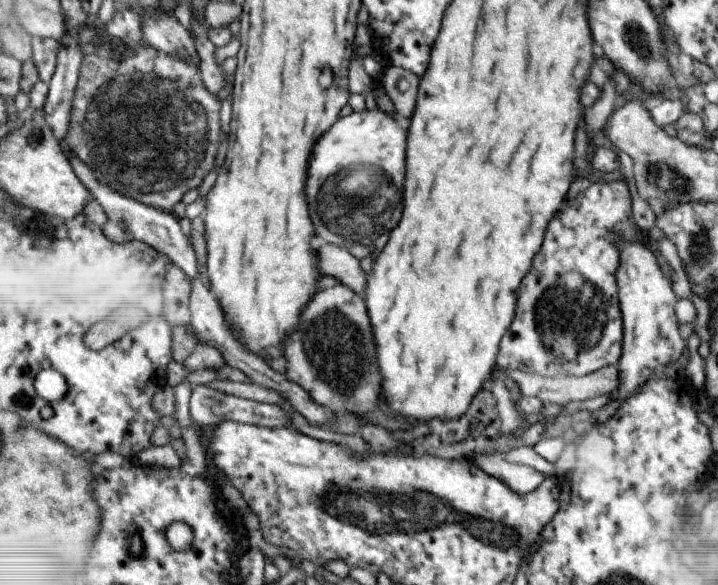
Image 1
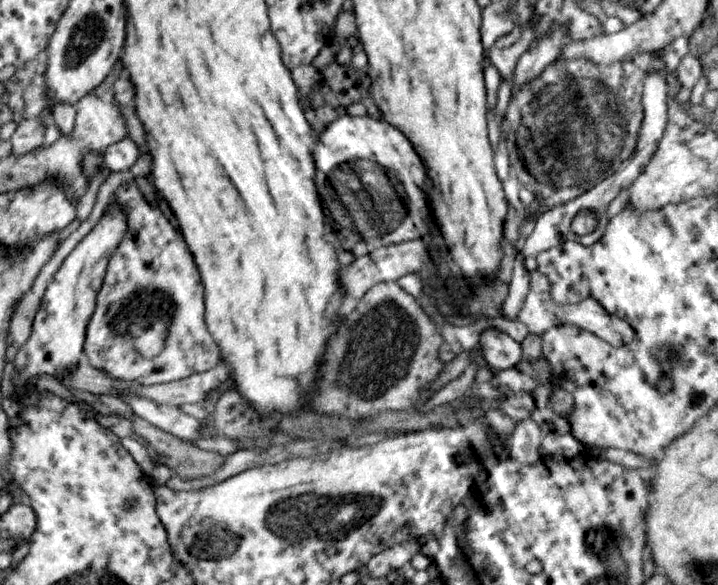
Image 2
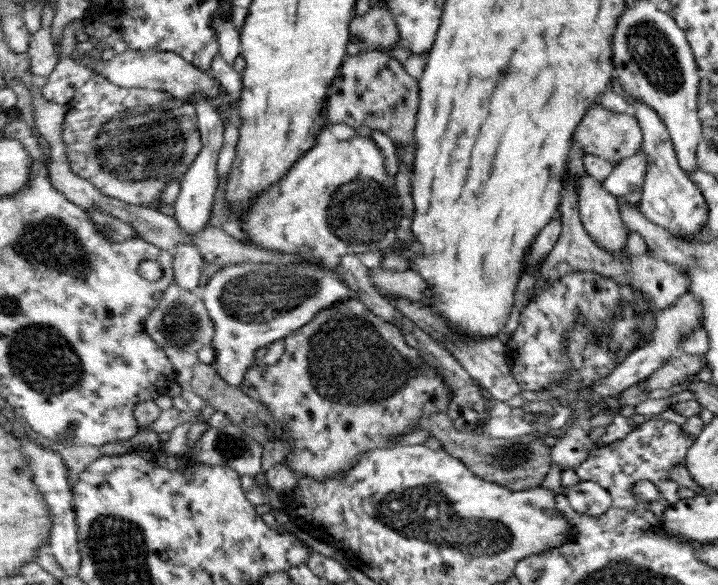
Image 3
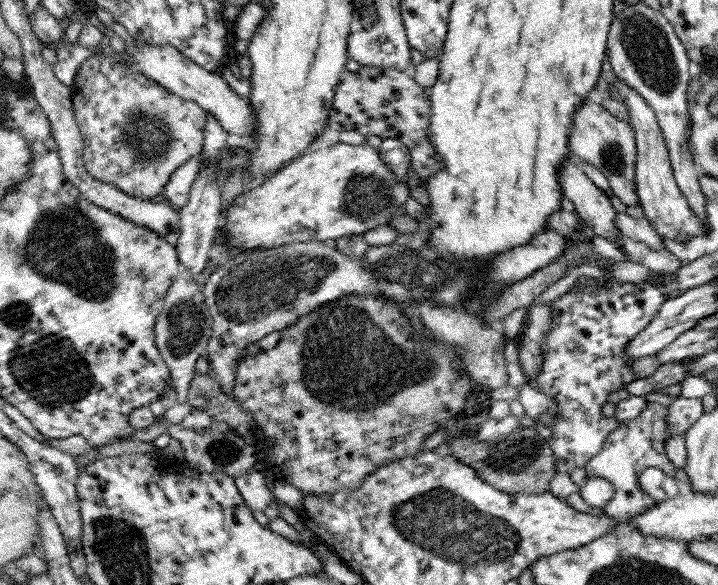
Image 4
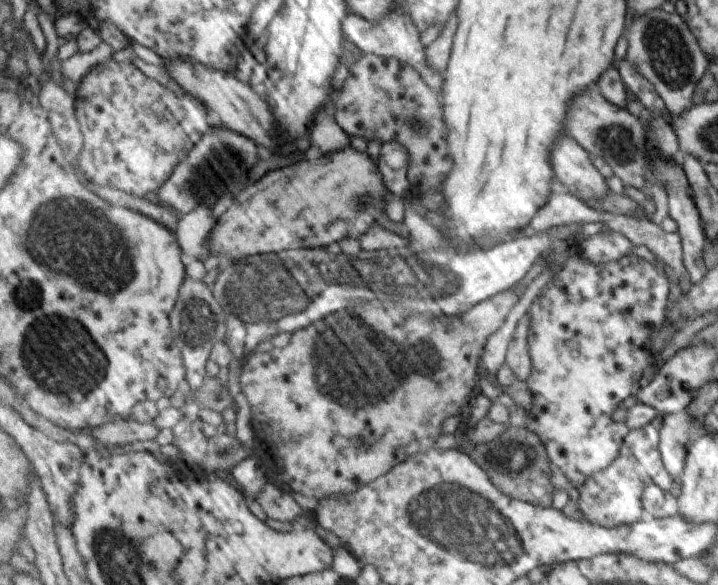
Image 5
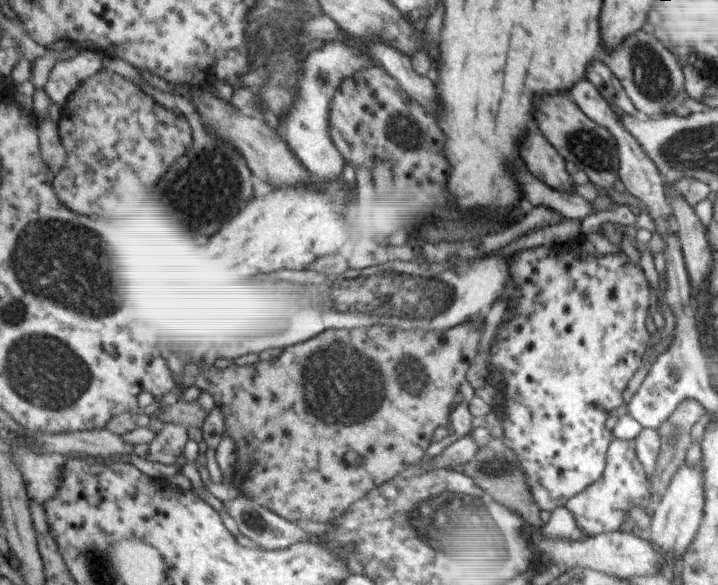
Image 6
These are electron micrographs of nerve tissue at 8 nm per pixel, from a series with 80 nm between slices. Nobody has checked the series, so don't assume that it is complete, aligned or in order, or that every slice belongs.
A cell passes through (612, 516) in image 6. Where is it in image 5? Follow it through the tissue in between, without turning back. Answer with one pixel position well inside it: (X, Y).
(612, 499)

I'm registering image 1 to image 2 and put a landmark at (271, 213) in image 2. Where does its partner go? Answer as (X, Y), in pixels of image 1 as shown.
(454, 219)

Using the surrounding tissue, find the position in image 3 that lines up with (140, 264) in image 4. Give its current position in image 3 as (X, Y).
(130, 261)

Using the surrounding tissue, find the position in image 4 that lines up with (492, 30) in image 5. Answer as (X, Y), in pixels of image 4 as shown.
(486, 40)

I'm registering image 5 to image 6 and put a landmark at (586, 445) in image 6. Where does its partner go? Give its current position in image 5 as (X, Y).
(605, 432)

